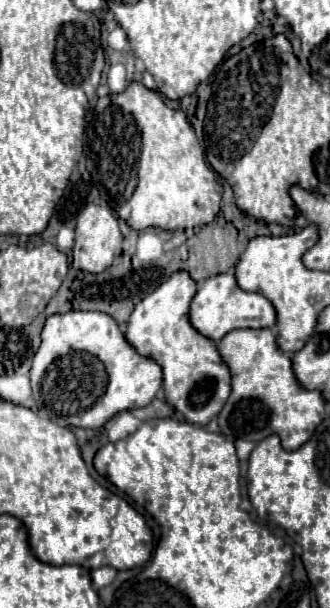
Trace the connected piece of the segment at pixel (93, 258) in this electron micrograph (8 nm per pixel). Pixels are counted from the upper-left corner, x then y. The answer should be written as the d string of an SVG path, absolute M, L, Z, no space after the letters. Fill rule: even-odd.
M90 203L78 215L76 241L72 247L72 267L80 271L88 271L88 273L102 273L106 267L110 267L120 243L122 243L122 233L118 229L116 213L110 207Z

